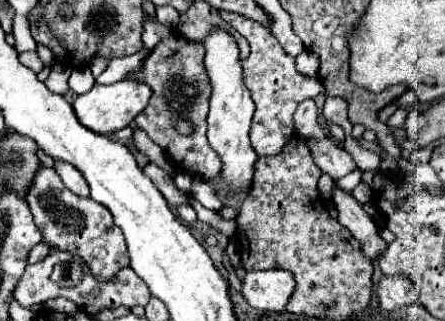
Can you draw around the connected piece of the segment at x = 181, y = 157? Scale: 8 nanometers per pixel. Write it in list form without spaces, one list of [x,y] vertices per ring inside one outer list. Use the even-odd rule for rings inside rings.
[[[173,30],[169,36],[161,38],[161,42],[147,54],[141,70],[129,74],[127,78],[147,84],[153,92],[147,108],[135,118],[135,124],[143,128],[147,136],[157,146],[161,146],[177,164],[187,168],[191,174],[203,176],[205,180],[213,180],[219,174],[219,156],[211,150],[205,136],[211,82],[207,80],[203,56],[205,52],[201,42],[189,40],[179,30]],[[175,120],[191,120],[193,132],[189,136],[175,132]]]

